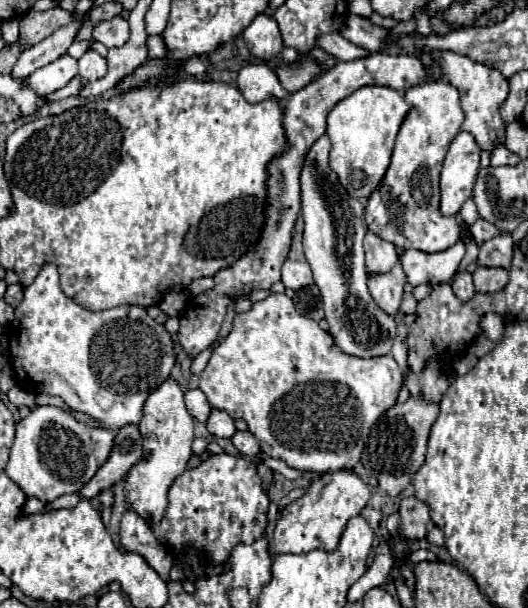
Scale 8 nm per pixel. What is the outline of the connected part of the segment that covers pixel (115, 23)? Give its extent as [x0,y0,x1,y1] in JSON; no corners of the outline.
[94,16,130,48]

